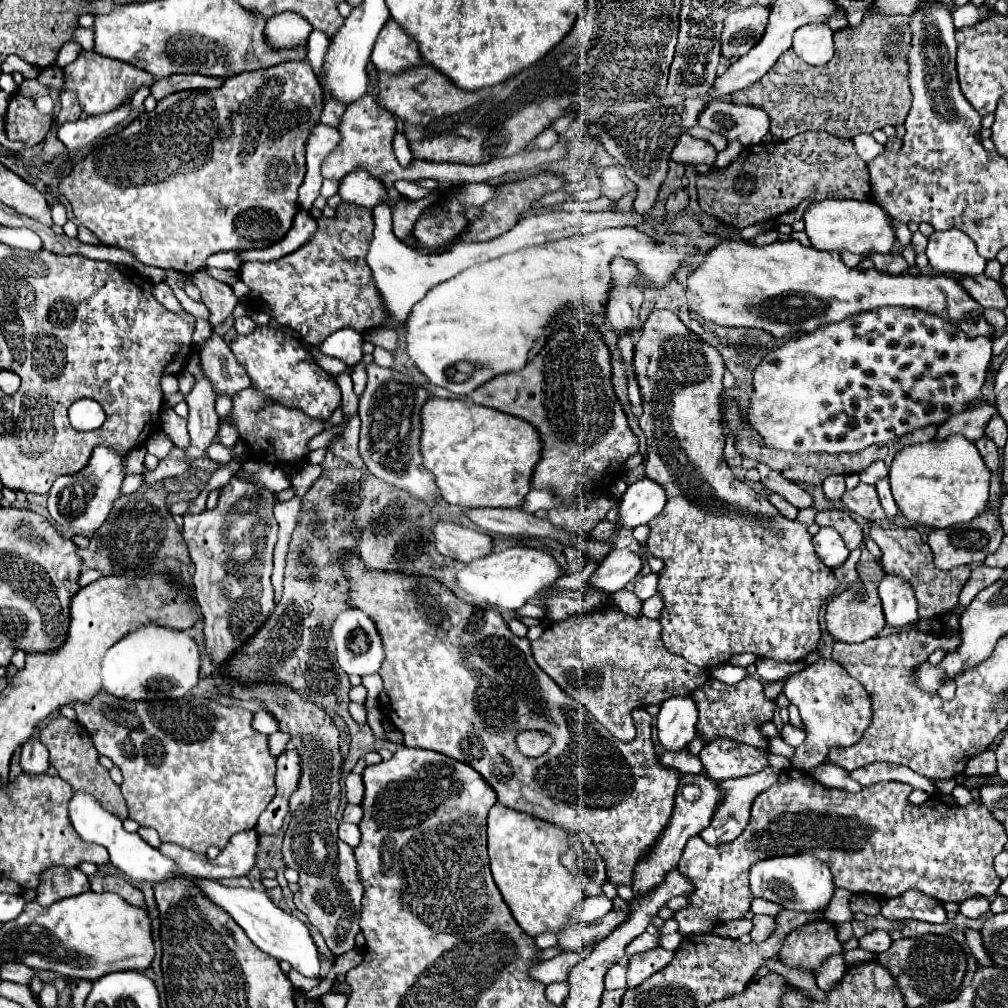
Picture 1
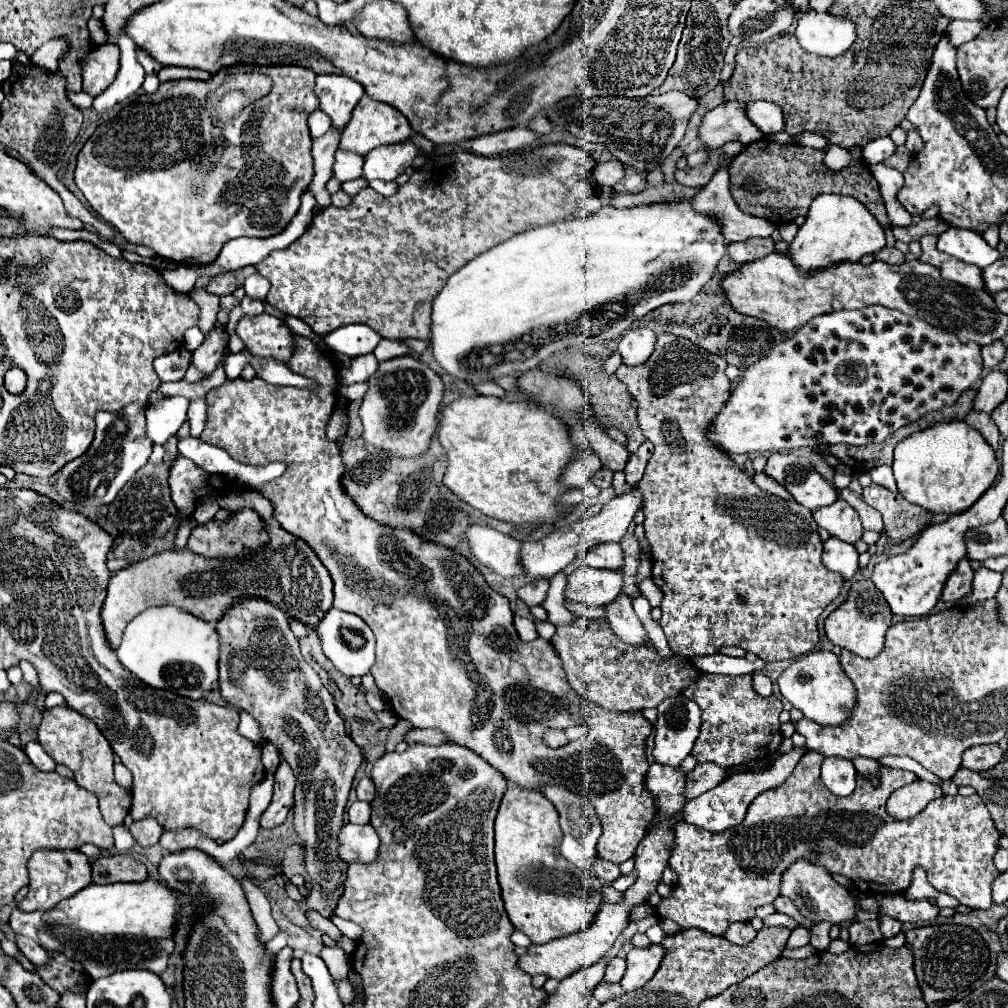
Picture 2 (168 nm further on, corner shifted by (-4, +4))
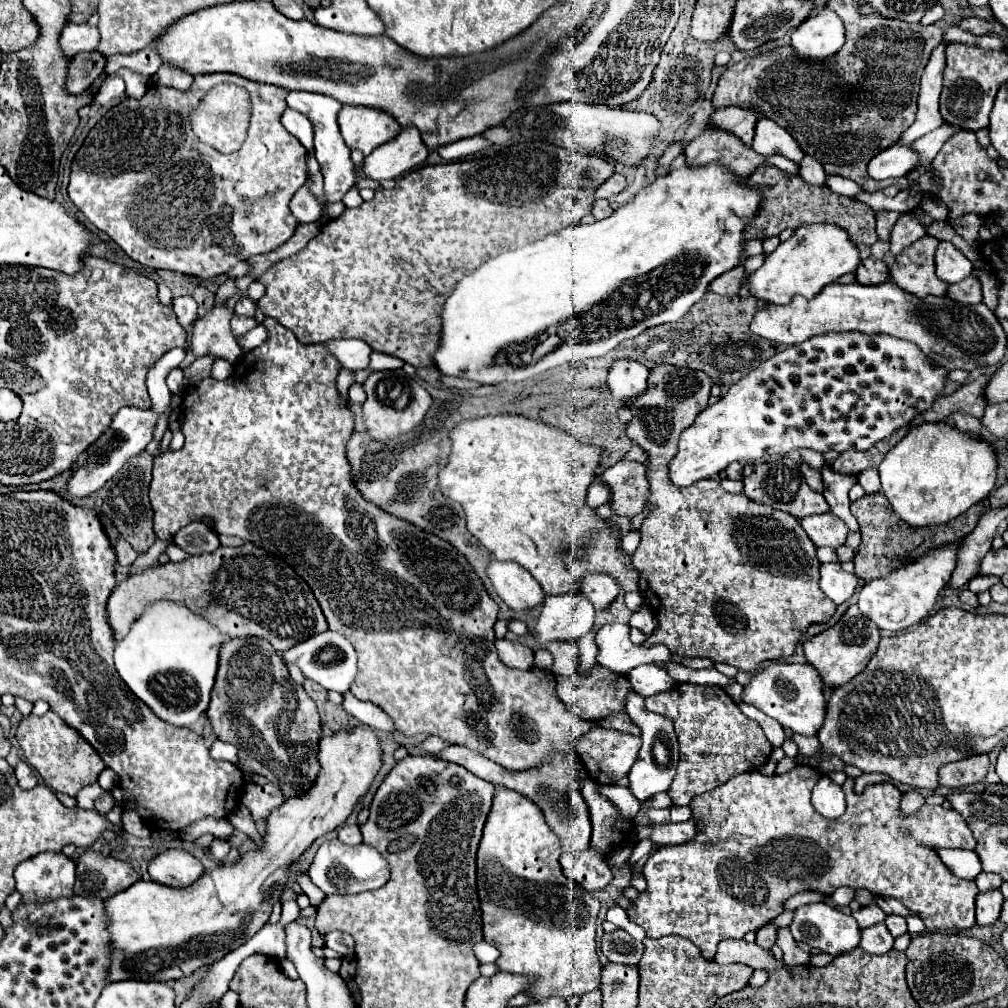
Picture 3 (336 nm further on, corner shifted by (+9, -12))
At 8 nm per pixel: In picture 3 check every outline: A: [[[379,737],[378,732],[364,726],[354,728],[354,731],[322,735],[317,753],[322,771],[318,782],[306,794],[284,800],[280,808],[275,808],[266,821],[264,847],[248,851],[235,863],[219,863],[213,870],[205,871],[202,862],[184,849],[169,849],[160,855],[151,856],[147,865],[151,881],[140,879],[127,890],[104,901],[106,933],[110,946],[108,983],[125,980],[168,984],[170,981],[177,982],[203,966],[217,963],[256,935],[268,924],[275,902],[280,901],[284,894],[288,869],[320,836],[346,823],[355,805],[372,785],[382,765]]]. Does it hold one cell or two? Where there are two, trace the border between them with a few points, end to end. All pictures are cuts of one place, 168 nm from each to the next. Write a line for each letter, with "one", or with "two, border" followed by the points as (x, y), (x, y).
A: two, border (204, 870), (194, 883), (185, 888), (166, 886), (157, 881), (151, 881)

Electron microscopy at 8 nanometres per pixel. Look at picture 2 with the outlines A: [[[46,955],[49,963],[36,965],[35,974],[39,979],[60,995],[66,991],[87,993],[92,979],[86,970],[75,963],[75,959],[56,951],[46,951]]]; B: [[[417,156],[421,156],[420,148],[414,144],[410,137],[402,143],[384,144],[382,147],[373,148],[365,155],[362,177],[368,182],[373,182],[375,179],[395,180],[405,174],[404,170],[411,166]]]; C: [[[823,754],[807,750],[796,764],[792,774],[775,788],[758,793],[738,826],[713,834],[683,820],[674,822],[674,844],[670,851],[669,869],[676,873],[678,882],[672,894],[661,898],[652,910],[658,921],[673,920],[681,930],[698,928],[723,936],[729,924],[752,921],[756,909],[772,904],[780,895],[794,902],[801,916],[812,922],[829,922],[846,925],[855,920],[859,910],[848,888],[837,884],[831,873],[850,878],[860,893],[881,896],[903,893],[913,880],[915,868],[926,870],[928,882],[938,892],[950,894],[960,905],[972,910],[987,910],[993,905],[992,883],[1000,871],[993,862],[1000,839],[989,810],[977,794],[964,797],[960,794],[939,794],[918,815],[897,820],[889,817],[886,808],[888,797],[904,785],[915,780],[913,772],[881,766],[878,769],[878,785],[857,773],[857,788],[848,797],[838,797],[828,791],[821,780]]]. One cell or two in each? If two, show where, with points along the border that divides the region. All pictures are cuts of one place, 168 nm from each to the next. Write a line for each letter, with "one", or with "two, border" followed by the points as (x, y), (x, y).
A: one
B: one
C: two, border (830, 873), (822, 866), (800, 858), (781, 875), (781, 894)

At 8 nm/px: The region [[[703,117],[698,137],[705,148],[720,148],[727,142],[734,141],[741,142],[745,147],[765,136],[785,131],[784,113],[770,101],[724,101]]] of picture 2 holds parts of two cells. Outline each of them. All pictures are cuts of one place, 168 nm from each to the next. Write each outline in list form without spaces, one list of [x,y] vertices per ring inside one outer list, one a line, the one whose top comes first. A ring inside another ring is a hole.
[[[724,101],[708,111],[698,132],[705,148],[720,148],[727,142],[741,142],[745,146],[765,137],[746,114],[747,102]]]
[[[751,101],[747,103],[746,114],[765,136],[785,131],[782,109],[770,101]]]

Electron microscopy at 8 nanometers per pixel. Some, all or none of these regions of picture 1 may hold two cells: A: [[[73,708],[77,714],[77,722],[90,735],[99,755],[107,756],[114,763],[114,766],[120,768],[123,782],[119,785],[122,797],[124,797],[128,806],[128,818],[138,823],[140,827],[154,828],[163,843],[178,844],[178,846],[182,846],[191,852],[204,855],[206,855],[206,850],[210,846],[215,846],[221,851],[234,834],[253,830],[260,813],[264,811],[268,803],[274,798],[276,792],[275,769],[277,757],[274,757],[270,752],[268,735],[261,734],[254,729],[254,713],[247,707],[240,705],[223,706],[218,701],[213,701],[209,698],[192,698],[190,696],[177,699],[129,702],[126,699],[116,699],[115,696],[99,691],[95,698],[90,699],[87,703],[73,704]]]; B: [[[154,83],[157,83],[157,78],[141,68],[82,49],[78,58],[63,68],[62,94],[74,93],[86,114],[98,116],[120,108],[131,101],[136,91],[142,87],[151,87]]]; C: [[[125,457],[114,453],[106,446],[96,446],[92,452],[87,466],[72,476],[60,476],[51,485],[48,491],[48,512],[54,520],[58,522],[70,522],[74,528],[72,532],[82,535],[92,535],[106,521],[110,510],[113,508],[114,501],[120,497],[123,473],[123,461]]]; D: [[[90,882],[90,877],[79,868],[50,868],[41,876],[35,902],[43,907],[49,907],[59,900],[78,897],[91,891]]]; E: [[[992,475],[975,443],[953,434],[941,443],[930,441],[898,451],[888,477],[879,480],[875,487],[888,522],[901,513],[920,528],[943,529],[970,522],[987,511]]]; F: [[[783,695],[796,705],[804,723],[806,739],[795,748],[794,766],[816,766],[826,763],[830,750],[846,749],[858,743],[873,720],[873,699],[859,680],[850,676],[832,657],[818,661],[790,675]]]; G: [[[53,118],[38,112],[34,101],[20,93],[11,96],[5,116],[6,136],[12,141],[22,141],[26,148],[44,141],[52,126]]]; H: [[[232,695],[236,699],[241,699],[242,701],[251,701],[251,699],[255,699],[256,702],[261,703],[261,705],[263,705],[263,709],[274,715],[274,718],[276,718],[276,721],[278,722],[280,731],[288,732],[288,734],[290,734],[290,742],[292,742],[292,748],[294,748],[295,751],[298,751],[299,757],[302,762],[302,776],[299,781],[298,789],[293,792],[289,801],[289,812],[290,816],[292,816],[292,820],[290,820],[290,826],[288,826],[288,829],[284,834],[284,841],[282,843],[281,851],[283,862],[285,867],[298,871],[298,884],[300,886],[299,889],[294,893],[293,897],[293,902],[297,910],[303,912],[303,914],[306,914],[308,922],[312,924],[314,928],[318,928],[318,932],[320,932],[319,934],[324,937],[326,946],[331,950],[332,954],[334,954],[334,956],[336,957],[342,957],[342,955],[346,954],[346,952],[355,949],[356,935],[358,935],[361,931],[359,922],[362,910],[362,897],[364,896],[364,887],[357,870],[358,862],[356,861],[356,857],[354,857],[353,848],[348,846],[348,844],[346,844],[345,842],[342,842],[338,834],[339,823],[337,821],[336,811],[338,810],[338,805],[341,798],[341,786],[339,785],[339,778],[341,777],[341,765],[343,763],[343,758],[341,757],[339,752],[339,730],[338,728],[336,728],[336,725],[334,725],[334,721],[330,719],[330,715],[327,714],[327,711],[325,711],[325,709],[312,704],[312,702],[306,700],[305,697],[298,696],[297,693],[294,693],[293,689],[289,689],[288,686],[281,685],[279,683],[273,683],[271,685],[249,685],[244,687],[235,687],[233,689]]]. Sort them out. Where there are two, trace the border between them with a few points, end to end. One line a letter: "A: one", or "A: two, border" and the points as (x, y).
A: one
B: one
C: one
D: one
E: two, border (887, 478), (891, 496), (899, 512)
F: one
G: one
H: one

